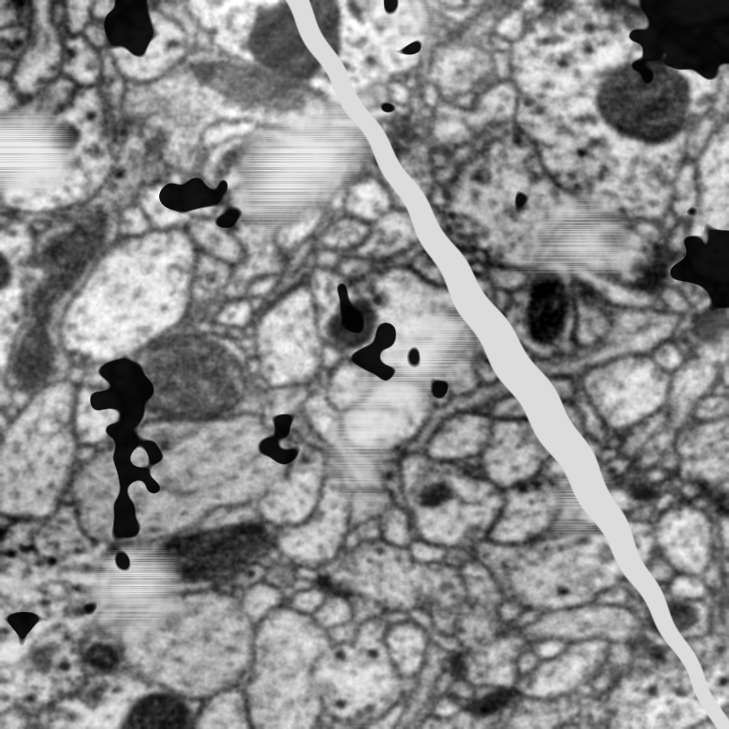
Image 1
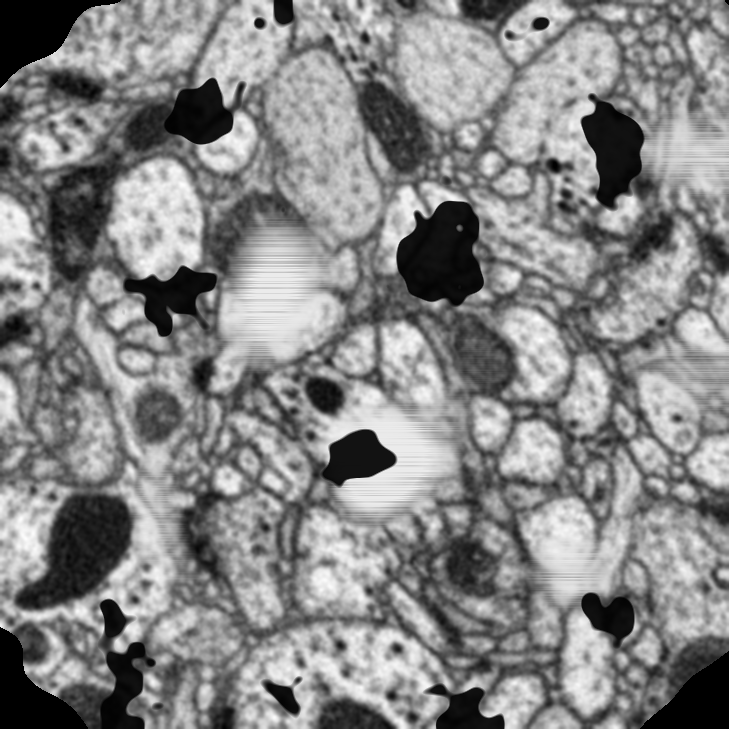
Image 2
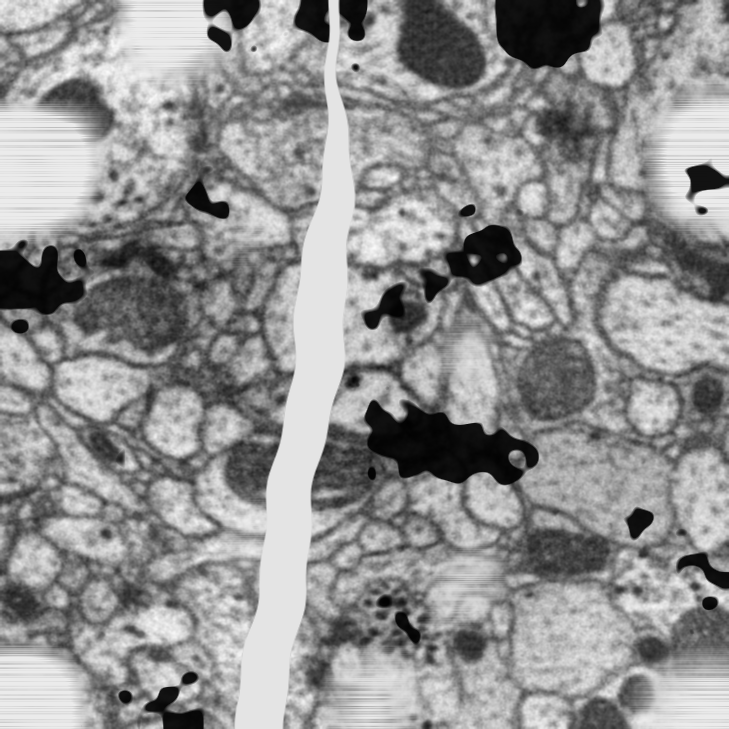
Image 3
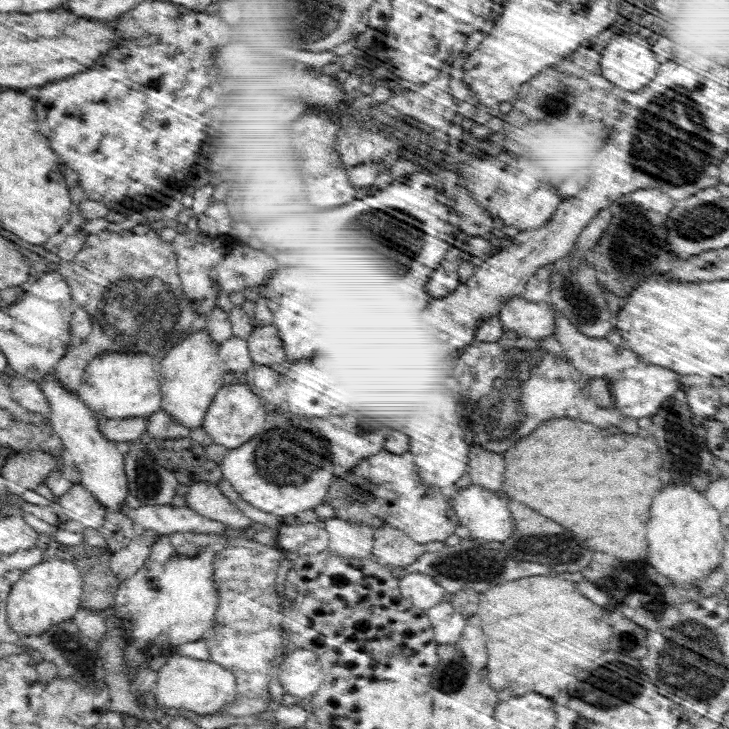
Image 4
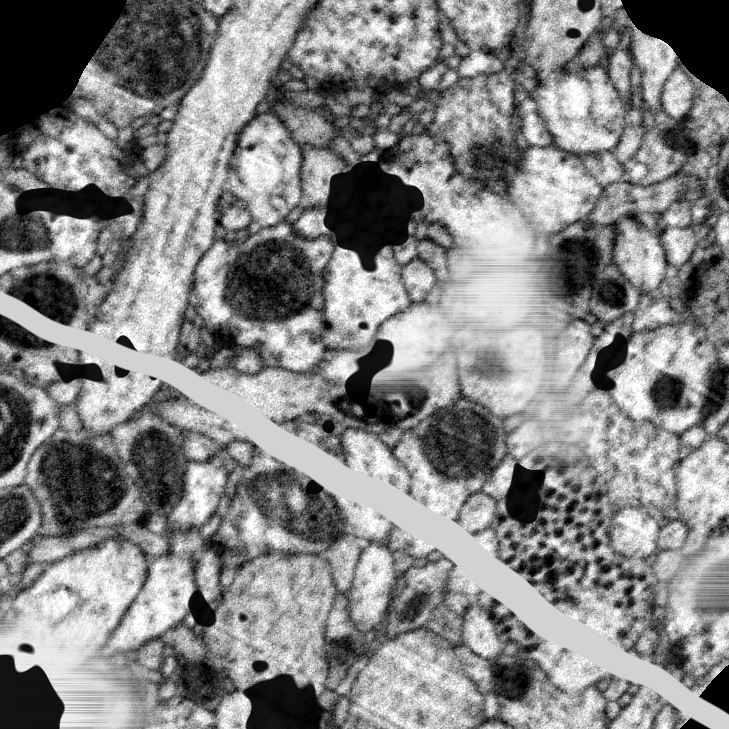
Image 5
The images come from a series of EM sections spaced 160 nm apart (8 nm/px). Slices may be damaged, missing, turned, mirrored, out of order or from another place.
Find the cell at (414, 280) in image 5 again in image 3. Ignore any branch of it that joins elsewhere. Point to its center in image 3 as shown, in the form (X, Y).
(250, 365)

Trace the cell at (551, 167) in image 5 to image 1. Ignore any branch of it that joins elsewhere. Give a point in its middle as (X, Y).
(624, 392)

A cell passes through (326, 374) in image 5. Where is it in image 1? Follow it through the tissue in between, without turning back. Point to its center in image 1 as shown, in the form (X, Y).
(349, 382)

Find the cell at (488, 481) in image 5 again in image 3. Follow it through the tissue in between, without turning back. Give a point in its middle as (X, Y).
(377, 538)

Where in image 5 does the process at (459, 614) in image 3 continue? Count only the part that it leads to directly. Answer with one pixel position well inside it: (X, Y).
(478, 635)

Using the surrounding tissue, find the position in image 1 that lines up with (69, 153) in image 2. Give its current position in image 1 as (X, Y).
(5, 293)

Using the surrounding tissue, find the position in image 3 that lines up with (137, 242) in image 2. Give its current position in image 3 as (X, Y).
(631, 291)

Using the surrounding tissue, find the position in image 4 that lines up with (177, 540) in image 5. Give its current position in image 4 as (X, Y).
(607, 355)

